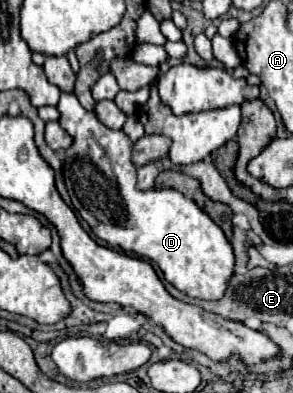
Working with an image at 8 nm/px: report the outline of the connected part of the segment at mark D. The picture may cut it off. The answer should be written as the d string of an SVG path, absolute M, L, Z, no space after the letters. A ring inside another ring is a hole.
M74 93L60 95L58 111L62 113L60 125L68 131L70 137L74 137L74 145L66 151L64 159L64 183L68 187L74 209L92 227L92 231L94 233L98 231L102 239L106 239L114 247L122 247L122 251L126 253L136 253L144 259L156 261L166 281L170 281L178 291L186 293L188 297L206 299L206 301L218 301L220 297L224 297L224 289L228 287L228 281L234 273L234 251L224 231L192 199L184 197L180 191L174 189L160 189L160 191L150 189L146 193L136 191L137 168L130 159L132 141L124 131L112 131L104 123L100 123L94 113L82 107ZM92 135L112 163L112 170L120 185L120 193L124 193L122 201L120 197L108 197L112 195L110 191L96 191L96 193L106 193L96 197L94 191L84 193L86 183L80 157L84 151L84 137Z

